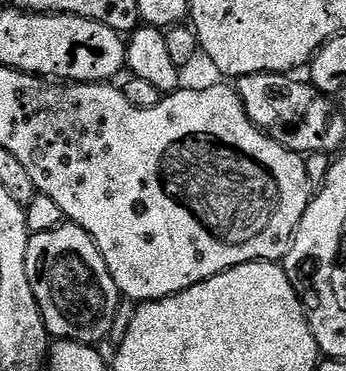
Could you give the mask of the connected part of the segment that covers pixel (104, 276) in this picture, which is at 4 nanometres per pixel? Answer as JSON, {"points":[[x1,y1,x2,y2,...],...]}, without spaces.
{"points":[[62,224,50,232,31,235,26,248,26,276,30,280,30,288,38,300,38,308,53,339,85,342,87,346,95,346,107,338,122,295,114,284,114,276,110,276,110,268,106,268,106,260,102,260,102,252,98,252,94,240,81,226]]}

